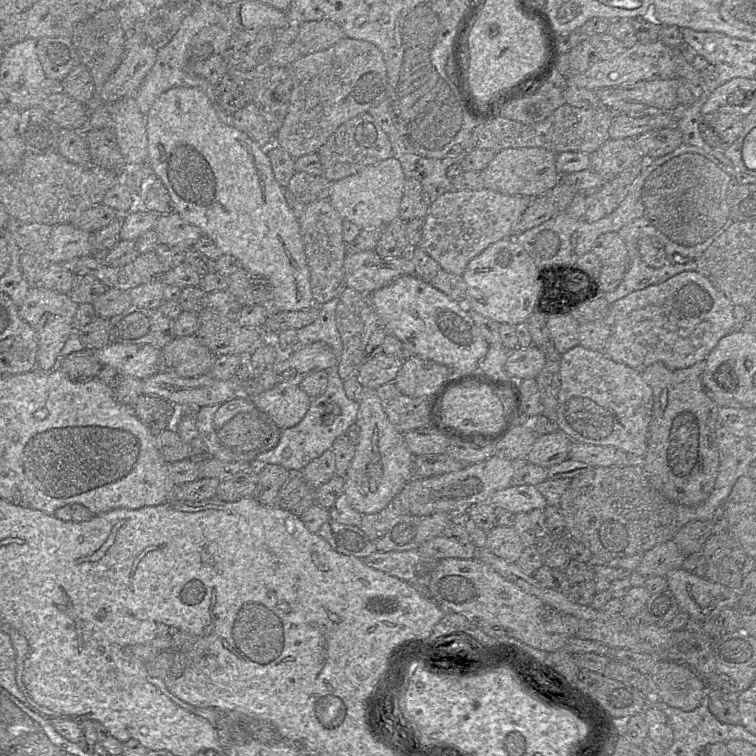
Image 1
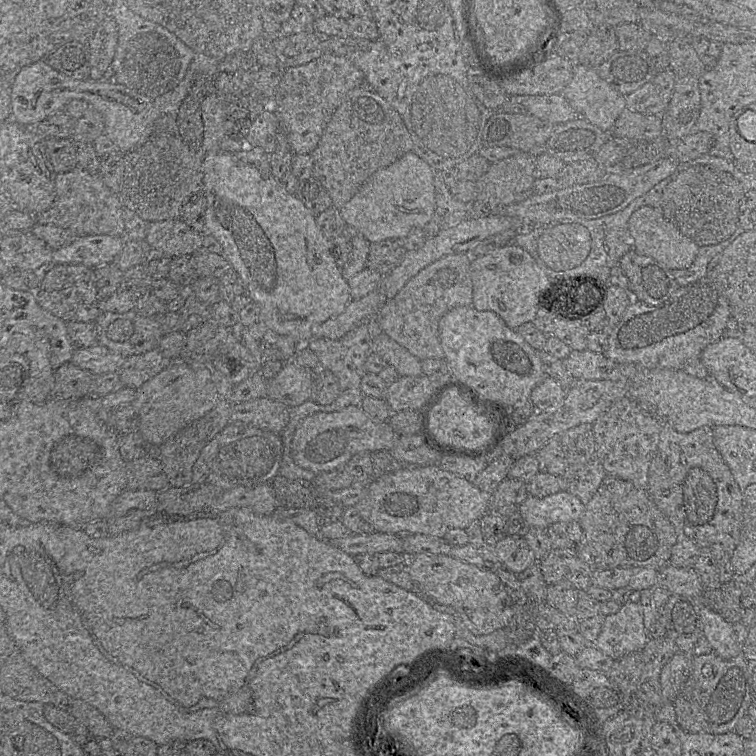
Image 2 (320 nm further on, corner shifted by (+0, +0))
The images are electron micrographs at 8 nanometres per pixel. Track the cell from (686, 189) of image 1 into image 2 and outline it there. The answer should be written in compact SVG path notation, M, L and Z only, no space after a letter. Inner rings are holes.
M697 164L681 171L664 189L661 212L699 247L727 240L739 227L739 209L746 190L729 172Z

